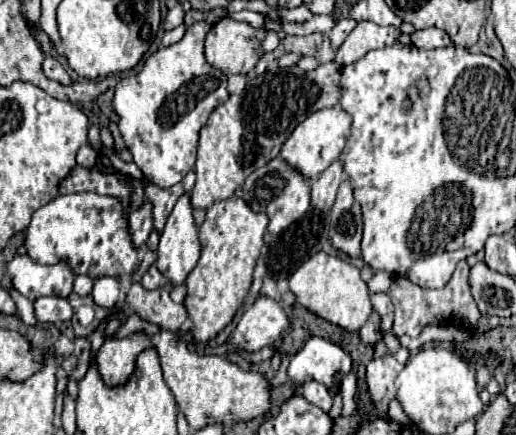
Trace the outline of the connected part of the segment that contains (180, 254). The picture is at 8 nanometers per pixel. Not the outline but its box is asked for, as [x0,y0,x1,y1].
[157,195,199,287]

